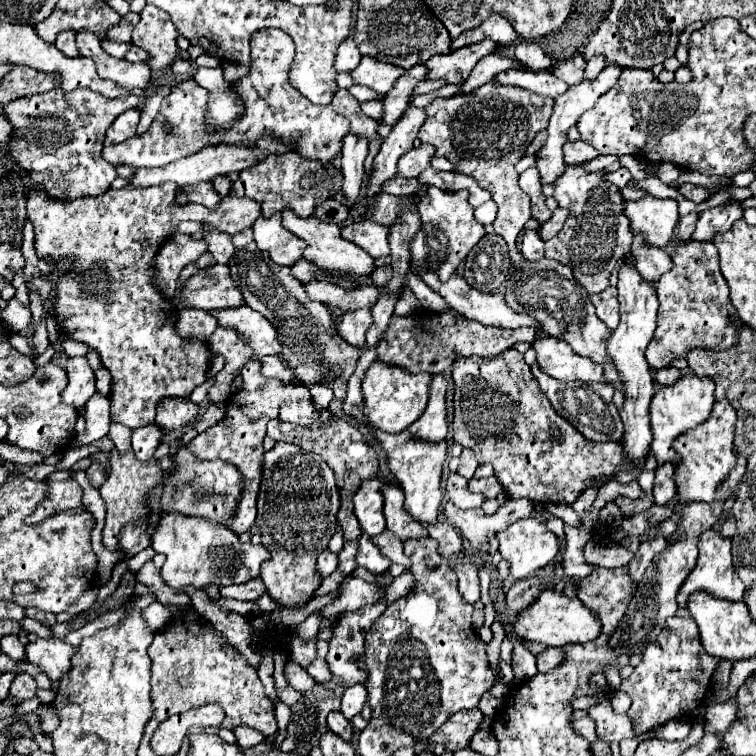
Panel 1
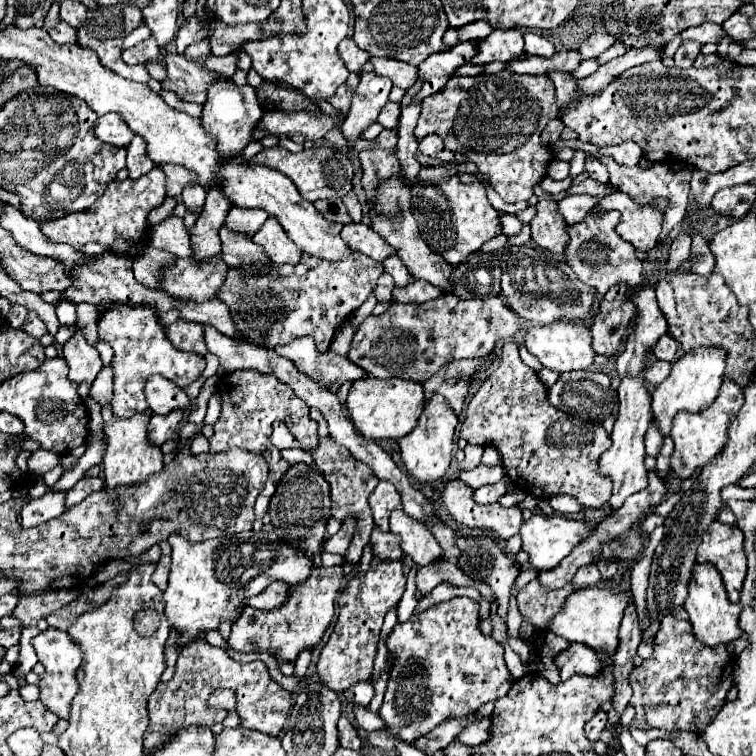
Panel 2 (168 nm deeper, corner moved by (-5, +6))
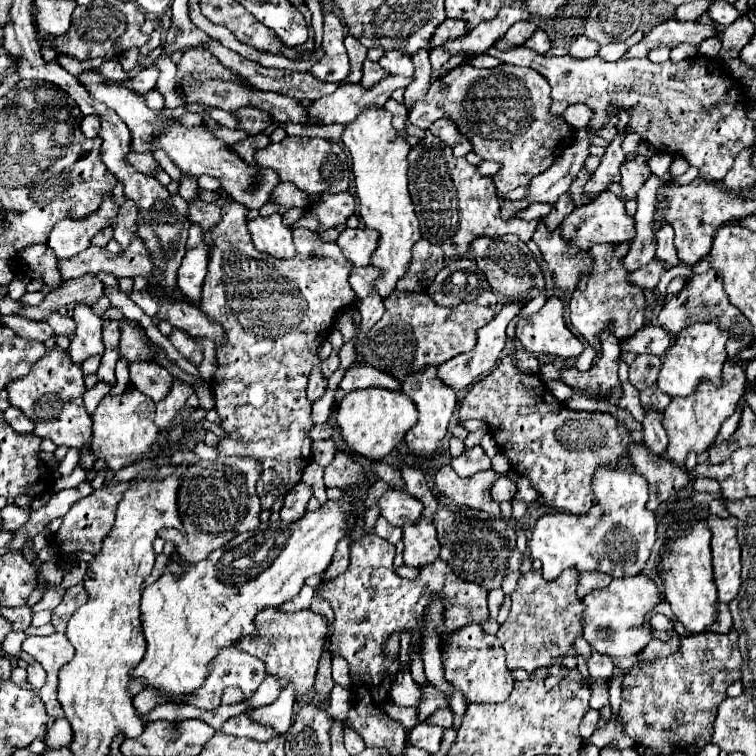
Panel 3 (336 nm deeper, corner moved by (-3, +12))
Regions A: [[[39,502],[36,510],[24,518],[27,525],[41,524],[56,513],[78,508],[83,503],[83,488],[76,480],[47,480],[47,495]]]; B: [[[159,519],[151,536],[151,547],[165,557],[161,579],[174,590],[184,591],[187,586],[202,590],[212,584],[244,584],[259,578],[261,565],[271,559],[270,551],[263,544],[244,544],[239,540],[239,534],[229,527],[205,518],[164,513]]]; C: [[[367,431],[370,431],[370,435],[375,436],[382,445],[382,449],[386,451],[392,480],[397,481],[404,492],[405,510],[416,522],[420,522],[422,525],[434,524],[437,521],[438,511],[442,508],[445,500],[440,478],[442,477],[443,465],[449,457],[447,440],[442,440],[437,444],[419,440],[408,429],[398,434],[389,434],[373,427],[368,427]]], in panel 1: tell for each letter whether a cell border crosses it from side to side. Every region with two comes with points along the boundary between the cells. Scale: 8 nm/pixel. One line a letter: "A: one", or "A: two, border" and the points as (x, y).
A: one
B: one
C: one

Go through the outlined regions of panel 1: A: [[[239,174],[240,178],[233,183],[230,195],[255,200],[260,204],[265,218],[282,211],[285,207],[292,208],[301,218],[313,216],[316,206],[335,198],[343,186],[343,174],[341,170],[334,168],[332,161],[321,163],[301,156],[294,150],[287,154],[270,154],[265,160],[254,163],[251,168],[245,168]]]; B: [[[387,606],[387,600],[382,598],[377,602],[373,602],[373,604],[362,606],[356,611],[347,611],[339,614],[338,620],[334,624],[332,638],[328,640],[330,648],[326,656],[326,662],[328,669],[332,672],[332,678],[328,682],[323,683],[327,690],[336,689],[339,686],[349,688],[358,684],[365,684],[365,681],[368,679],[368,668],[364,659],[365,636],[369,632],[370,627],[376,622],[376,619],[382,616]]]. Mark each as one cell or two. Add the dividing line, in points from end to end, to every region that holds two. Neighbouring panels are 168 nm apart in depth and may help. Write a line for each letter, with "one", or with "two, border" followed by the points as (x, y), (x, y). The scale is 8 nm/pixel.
A: one
B: one

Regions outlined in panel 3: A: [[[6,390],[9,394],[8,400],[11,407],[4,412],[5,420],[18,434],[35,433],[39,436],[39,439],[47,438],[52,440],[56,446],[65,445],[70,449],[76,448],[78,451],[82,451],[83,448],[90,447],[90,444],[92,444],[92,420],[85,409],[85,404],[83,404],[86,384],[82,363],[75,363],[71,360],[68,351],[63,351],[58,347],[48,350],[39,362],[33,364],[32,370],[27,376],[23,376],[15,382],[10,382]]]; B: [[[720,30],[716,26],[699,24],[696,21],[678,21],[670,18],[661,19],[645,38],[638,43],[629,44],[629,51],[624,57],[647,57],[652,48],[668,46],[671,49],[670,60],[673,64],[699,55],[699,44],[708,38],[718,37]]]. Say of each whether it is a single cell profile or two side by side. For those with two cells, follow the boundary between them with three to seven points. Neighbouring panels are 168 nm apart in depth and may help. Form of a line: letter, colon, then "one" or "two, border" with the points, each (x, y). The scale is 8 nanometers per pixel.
A: two, border (11, 406), (18, 407), (30, 419), (33, 424), (33, 432)
B: two, border (698, 46), (682, 41), (672, 48)

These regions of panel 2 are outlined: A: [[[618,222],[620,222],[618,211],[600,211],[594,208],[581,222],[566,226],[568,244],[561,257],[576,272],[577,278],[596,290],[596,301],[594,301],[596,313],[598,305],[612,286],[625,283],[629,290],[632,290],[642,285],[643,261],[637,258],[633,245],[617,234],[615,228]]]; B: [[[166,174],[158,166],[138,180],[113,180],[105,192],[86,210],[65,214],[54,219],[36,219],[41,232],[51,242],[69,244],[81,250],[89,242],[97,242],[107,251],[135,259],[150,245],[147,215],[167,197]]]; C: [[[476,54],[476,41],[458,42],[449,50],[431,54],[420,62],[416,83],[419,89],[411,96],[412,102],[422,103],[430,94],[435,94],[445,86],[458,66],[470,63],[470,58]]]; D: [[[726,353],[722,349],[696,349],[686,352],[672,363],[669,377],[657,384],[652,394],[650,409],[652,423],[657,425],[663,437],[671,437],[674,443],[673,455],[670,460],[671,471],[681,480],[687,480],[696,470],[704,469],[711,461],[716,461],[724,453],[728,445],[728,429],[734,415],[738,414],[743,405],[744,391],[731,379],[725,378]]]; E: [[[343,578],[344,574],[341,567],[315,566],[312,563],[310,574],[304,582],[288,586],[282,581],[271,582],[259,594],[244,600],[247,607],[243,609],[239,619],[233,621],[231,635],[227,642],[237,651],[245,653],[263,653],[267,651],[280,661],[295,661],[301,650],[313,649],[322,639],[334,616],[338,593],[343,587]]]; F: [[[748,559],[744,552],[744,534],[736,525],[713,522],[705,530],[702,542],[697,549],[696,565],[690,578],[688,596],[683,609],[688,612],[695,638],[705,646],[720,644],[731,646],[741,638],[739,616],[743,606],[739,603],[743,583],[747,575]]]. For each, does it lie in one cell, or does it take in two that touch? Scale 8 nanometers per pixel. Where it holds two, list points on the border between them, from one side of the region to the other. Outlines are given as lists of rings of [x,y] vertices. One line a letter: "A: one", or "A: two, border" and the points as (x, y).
A: one
B: one
C: one
D: two, border (725, 378), (716, 397), (708, 406), (700, 412), (681, 410), (672, 418), (669, 435)
E: two, border (288, 586), (285, 601), (276, 607), (264, 609), (246, 607)
F: two, border (696, 563), (705, 562), (711, 564), (720, 575), (728, 599), (738, 603)

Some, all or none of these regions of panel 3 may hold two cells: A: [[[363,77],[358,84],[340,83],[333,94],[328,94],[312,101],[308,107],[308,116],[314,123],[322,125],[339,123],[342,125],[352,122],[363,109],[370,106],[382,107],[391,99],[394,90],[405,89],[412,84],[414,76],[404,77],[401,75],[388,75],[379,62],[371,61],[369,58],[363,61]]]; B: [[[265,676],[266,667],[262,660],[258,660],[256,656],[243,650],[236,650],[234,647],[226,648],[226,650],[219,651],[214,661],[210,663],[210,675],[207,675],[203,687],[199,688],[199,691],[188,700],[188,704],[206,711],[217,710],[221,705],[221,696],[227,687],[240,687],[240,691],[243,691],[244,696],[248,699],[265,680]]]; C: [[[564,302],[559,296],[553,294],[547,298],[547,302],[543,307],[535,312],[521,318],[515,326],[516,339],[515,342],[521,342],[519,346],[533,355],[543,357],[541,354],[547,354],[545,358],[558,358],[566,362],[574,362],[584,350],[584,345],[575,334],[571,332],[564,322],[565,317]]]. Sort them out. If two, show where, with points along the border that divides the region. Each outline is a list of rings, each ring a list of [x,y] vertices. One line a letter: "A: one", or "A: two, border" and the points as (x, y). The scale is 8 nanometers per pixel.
A: two, border (387, 75), (368, 86), (360, 83)
B: one
C: one

